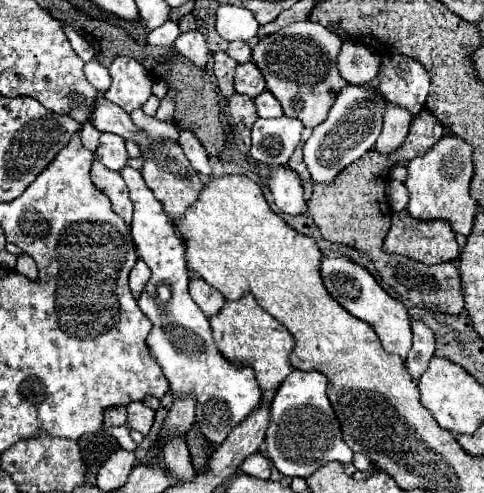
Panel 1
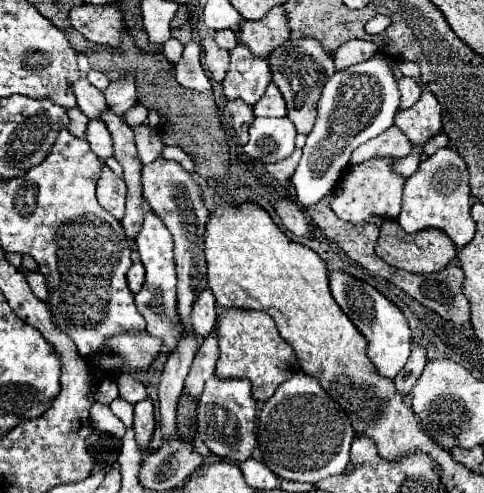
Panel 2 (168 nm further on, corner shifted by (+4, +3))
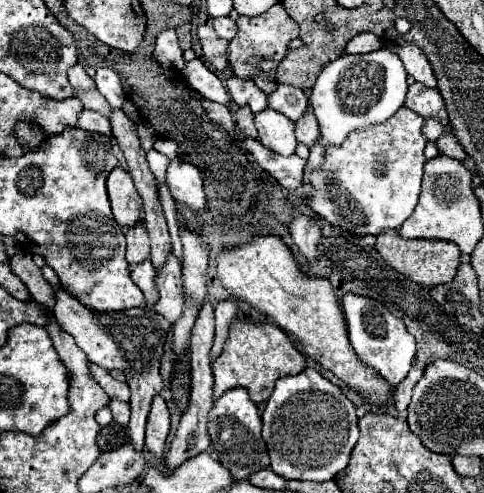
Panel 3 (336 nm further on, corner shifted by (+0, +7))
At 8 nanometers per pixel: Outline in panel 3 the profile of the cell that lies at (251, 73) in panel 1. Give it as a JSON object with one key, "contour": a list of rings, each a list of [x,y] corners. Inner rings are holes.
{"contour":[[[233,75],[227,79],[227,89],[231,93],[231,99],[239,107],[247,105],[247,107],[251,107],[253,113],[267,109],[267,95],[259,87],[255,87],[253,81],[243,81],[243,79]]]}

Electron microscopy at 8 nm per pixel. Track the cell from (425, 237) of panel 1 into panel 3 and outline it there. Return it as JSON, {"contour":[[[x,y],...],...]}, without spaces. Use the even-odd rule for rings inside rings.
{"contour":[[[387,231],[377,237],[375,249],[391,265],[395,271],[403,273],[409,281],[417,283],[423,289],[433,289],[437,285],[449,283],[459,267],[459,247],[451,241],[435,241],[435,239],[403,239],[397,231]]]}

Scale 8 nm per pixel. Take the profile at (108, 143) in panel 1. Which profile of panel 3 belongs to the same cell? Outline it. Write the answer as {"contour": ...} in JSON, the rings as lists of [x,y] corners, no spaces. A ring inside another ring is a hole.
{"contour":[[[83,109],[81,113],[79,113],[79,123],[77,123],[79,127],[83,127],[83,129],[87,129],[87,131],[99,131],[99,133],[111,133],[109,129],[111,129],[111,125],[109,125],[109,119],[105,119],[101,113],[97,113],[97,111],[87,111],[87,109]]]}

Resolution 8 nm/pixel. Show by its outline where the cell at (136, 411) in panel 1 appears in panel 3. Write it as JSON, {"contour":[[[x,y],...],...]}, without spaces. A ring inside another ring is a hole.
{"contour":[[[157,395],[155,401],[153,401],[153,405],[151,405],[149,419],[147,419],[145,447],[155,457],[163,457],[163,449],[165,449],[167,435],[169,435],[169,409],[167,409],[163,397]]]}

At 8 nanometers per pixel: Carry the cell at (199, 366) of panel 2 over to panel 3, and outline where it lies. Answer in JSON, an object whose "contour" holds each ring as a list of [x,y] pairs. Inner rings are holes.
{"contour":[[[231,299],[219,301],[215,305],[215,343],[211,349],[211,359],[215,359],[221,353],[221,347],[227,341],[227,329],[231,325],[231,321],[235,319],[237,311],[239,311],[239,305],[237,305],[237,301],[231,301]]]}

